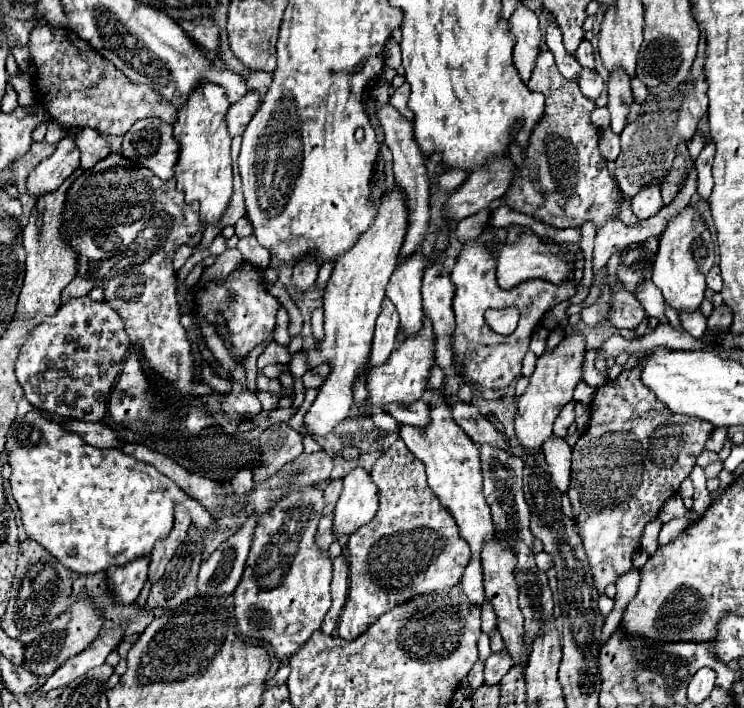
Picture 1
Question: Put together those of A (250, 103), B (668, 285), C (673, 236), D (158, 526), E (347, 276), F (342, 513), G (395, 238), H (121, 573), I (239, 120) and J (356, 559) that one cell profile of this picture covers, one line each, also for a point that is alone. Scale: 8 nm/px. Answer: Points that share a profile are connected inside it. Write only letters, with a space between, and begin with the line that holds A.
A I
B C
D
E G
F
H
J

